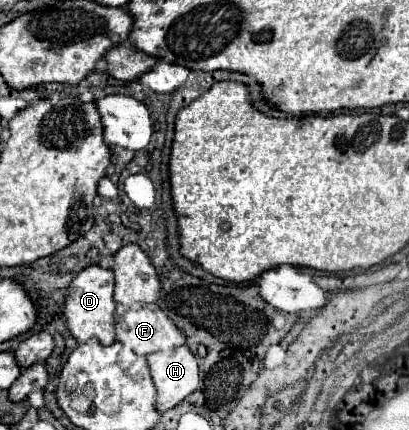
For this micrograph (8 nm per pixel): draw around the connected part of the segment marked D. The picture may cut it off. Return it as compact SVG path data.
M91 265L75 275L71 281L67 293L65 293L65 303L63 303L63 317L67 321L67 329L71 337L77 343L85 343L87 339L97 339L101 345L111 345L113 343L113 317L115 301L113 301L113 273L107 269L101 269L99 265Z

